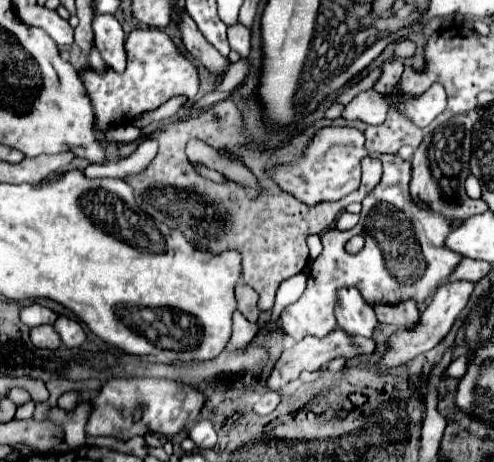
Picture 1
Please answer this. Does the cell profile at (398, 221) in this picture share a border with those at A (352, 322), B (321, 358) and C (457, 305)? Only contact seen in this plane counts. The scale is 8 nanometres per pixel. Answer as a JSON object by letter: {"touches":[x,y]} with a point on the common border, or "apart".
{"A":{"touches":[337,299]},"B":{"touches":[316,336]},"C":{"touches":[439,286]}}

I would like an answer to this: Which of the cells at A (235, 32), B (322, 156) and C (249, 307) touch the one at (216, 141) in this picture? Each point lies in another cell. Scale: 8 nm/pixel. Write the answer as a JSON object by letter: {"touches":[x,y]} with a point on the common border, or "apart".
{"A":"apart","B":{"touches":[295,197]},"C":{"touches":[256,293]}}

